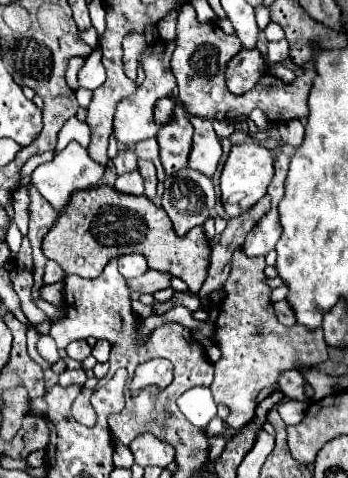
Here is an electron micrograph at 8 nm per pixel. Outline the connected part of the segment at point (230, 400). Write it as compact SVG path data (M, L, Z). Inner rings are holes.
M236 250L232 256L232 270L224 282L226 298L220 306L220 316L216 320L214 340L220 346L222 358L214 364L214 382L210 386L216 404L230 406L226 424L230 428L244 428L256 416L258 392L274 382L286 370L312 368L328 360L328 346L324 344L322 330L308 330L306 326L284 326L278 322L272 288L266 284L264 274L266 262L264 256L246 256L242 250Z

